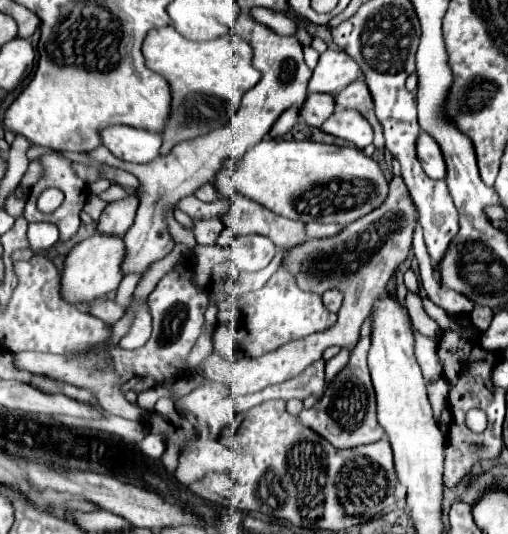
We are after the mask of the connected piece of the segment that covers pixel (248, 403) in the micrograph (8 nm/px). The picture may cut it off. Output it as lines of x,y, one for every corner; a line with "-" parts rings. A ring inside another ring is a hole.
320,359
318,363
312,363
302,375
298,375
294,379
288,379
280,385
266,387
262,391
246,395
246,397
236,397
234,405
236,405
236,411
248,411
250,407
254,407
262,401
268,401
268,399
284,399
284,401
300,399
300,401
304,401
310,395
314,395
316,399
322,399
324,385
326,385
324,359

